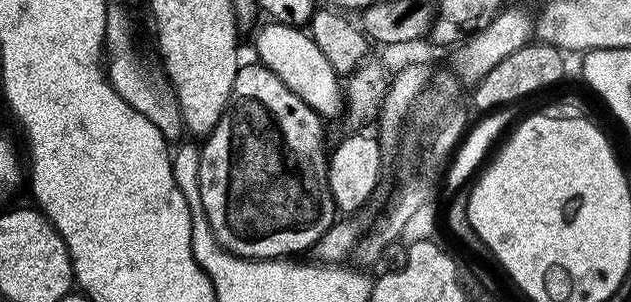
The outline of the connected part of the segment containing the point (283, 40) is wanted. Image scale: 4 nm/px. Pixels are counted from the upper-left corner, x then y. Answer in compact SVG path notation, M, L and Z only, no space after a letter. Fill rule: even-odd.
M267 20L264 23L263 27L260 25L254 31L255 54L259 57L256 59L269 67L295 95L305 100L305 104L309 104L309 108L313 108L320 118L330 120L338 112L340 115L345 106L345 90L341 85L341 75L333 68L325 52L317 48L310 33L306 29L280 22Z

